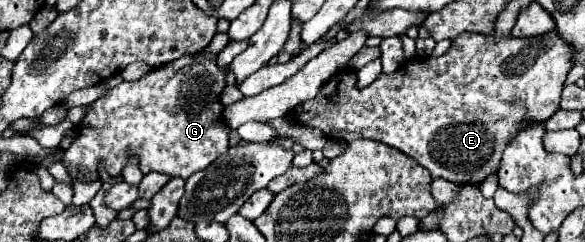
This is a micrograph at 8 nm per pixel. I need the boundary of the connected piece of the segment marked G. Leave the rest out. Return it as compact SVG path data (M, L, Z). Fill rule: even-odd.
M202 51L202 53L198 53L198 55L184 55L184 57L176 59L176 61L170 61L170 63L166 63L166 65L160 65L160 67L148 71L148 73L142 75L138 81L122 81L118 87L110 89L106 95L102 95L100 99L96 99L96 101L90 103L90 105L86 105L86 115L84 115L82 121L76 125L76 139L74 139L74 143L64 151L64 161L62 161L62 163L76 167L76 169L80 171L80 179L78 179L78 181L84 181L84 183L98 181L98 179L100 179L100 173L98 173L100 167L104 167L110 175L120 175L130 157L138 157L138 165L140 165L140 171L142 171L142 173L158 171L158 173L170 175L170 177L184 177L184 179L188 179L192 173L196 173L196 171L208 167L216 157L220 157L222 153L226 153L228 147L230 147L230 145L228 145L228 133L230 133L230 129L228 129L228 125L224 125L224 105L220 103L220 97L222 97L222 93L224 93L224 89L226 89L226 75L230 73L230 67L218 67L218 65L216 65L216 57L218 57L216 53L208 53L208 51Z

